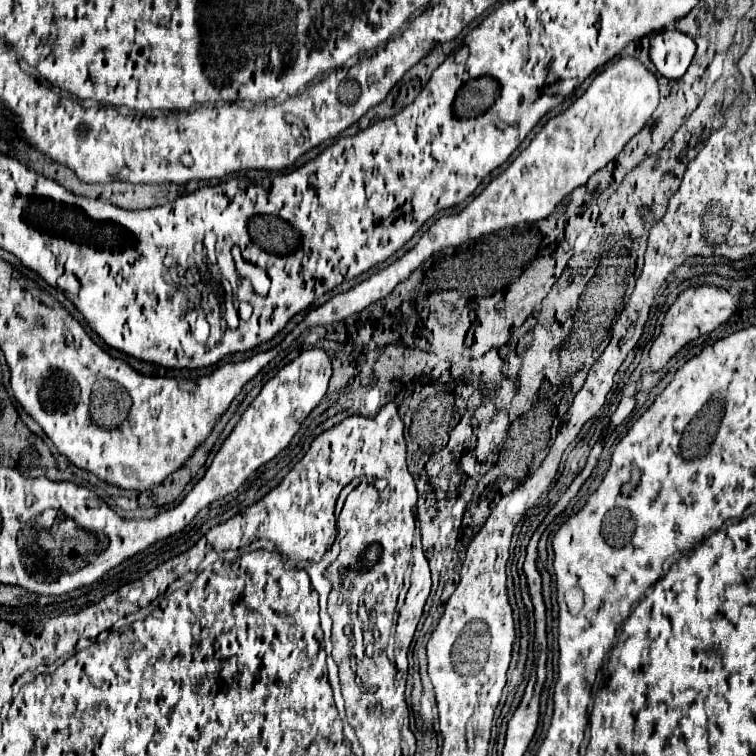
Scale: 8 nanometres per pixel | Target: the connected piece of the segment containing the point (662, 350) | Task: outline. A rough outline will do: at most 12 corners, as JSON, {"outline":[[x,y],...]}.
{"outline":[[724,288],[684,290],[650,348],[654,370],[716,330],[738,302]]}

